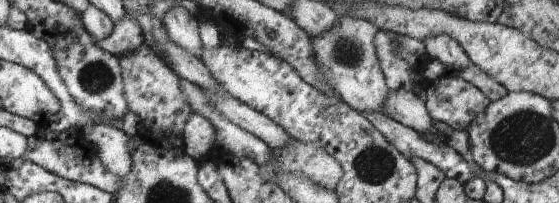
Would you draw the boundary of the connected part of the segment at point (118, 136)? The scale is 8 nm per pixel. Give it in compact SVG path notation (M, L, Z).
M93 125L91 128L84 128L85 139L89 140L97 148L97 156L107 171L118 176L127 176L133 168L133 158L129 150L131 137L115 127Z

